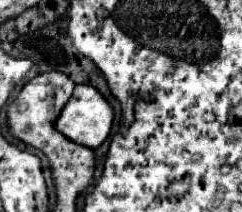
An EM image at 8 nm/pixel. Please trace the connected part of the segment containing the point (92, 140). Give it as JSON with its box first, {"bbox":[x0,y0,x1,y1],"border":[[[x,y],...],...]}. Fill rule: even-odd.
{"bbox":[55,84,113,148],"border":[[[87,84],[73,90],[73,96],[63,106],[55,120],[55,130],[71,142],[97,148],[109,136],[113,124],[113,108],[109,102]]]}

